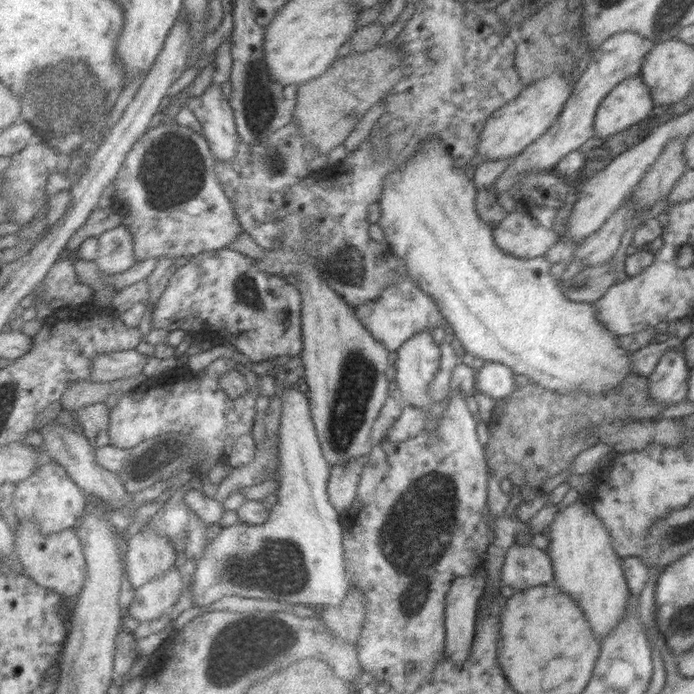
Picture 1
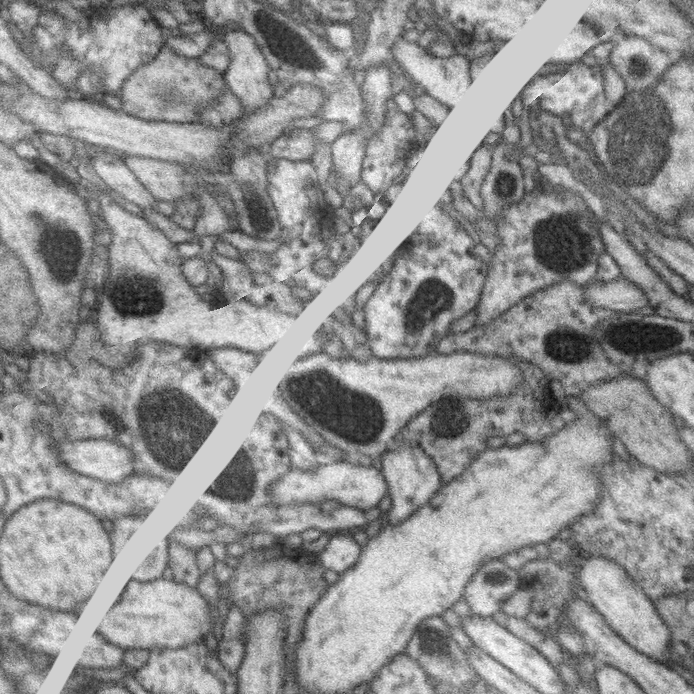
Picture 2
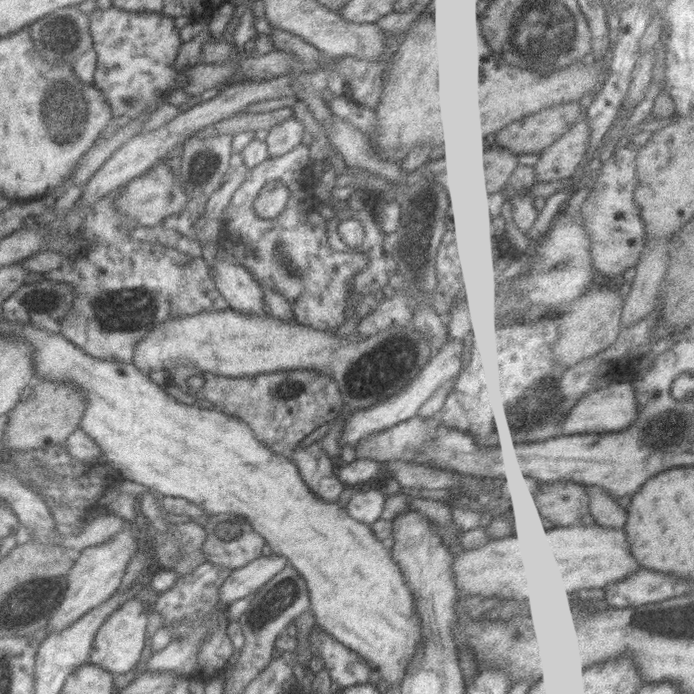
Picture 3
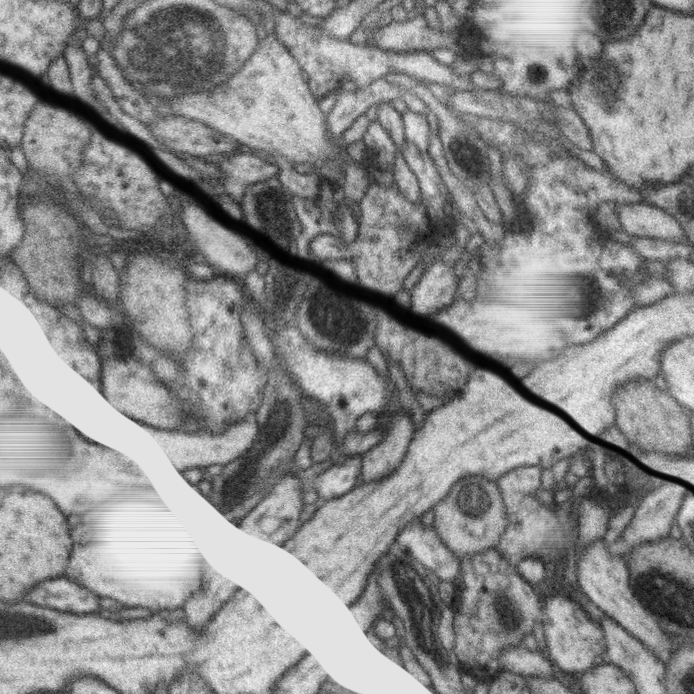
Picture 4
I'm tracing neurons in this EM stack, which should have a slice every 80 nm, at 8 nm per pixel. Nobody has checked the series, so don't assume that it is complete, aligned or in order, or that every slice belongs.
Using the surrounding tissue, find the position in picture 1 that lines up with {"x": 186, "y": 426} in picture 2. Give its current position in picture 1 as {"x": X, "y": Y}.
{"x": 411, "y": 522}

